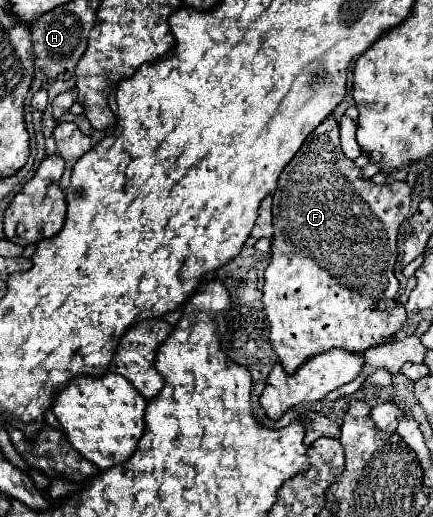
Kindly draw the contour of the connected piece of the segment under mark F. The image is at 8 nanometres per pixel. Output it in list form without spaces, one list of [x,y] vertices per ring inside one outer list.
[[[333,113],[303,141],[301,149],[297,155],[289,161],[289,165],[283,169],[279,177],[277,191],[273,193],[273,227],[275,233],[271,237],[271,261],[265,269],[265,285],[263,285],[263,305],[265,313],[271,325],[269,341],[273,351],[277,353],[283,369],[287,373],[295,373],[295,369],[309,359],[309,355],[327,351],[331,347],[343,347],[347,351],[365,351],[373,345],[383,343],[387,337],[391,337],[395,331],[401,329],[401,325],[407,319],[407,311],[403,303],[397,303],[395,295],[399,291],[399,281],[395,277],[395,263],[397,263],[397,235],[401,223],[409,217],[409,207],[411,207],[411,189],[405,181],[395,181],[395,183],[385,183],[385,185],[375,185],[371,179],[361,177],[361,167],[355,165],[355,161],[347,159],[345,153],[341,151],[339,145],[339,123],[335,121]]]

